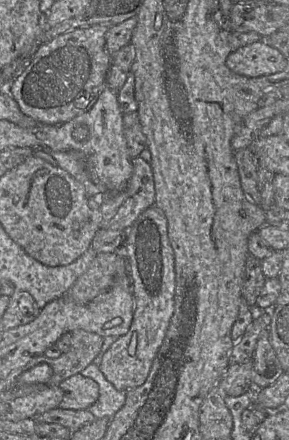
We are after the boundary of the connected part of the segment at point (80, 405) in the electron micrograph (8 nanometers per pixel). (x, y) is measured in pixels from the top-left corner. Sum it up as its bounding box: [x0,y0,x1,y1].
[59,373,99,409]

